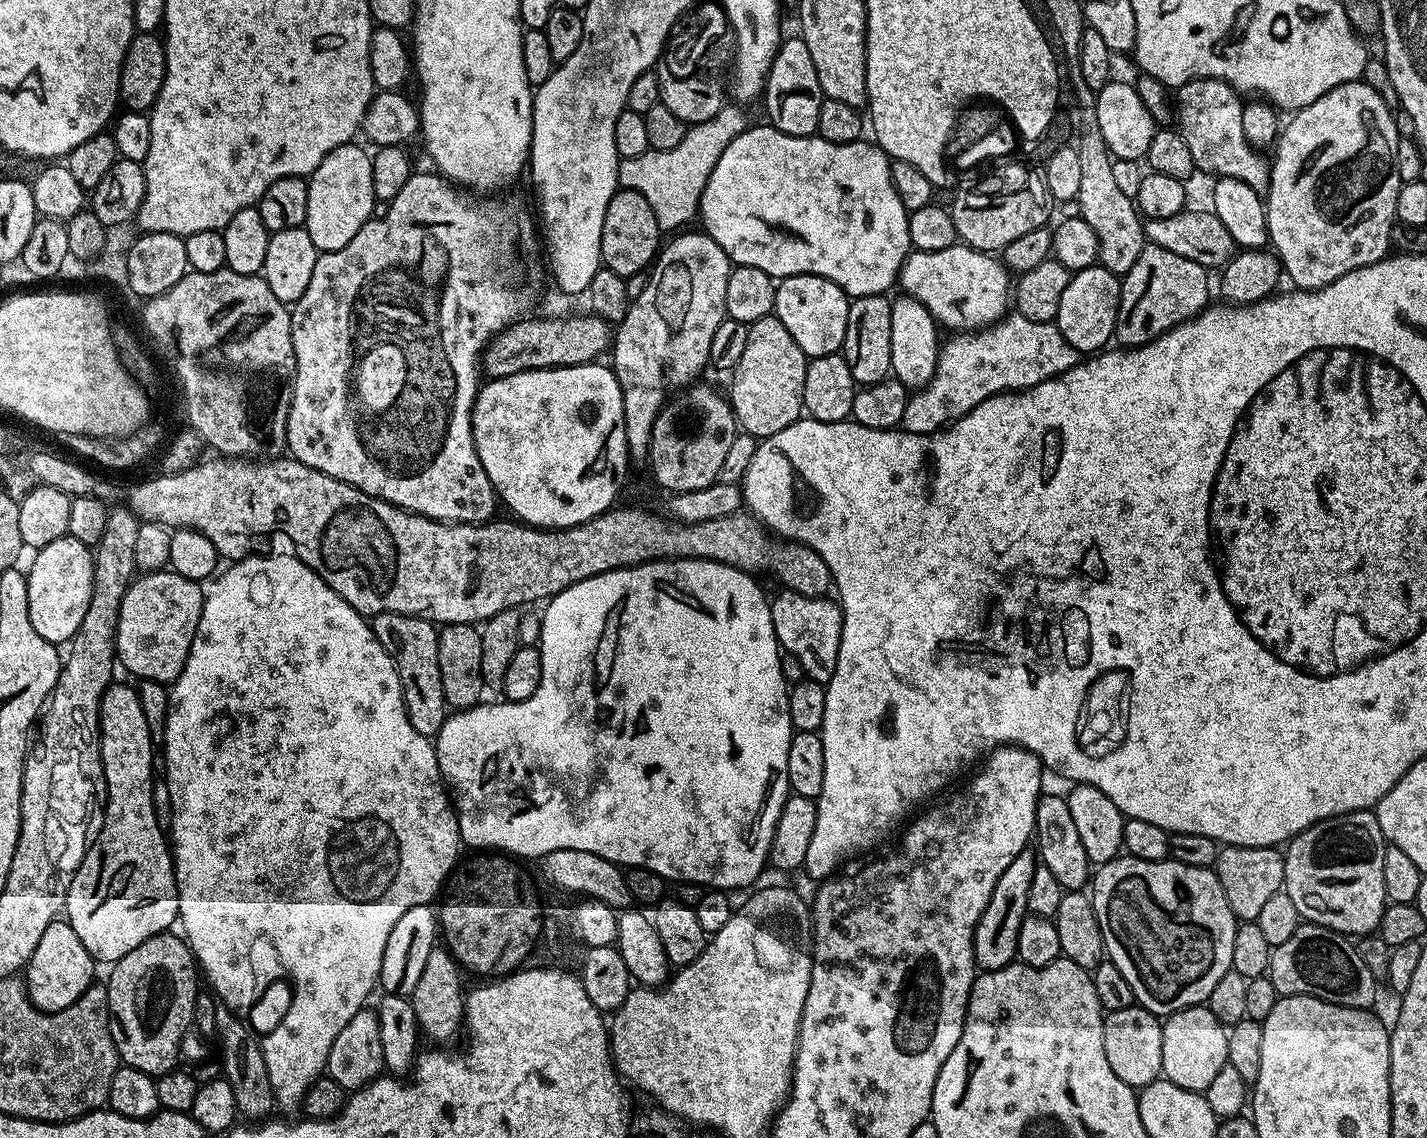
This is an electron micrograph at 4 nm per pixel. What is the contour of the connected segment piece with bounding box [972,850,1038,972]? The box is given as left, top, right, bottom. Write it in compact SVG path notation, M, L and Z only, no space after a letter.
M1025 850L1017 854L1014 862L1010 862L1010 866L1006 866L1006 870L1002 870L1002 878L998 878L998 882L994 886L994 894L990 894L990 902L980 916L974 934L972 949L976 955L977 969L993 972L1017 959L1018 930L1022 926L1025 916L1029 915L1030 882L1034 882L1034 870L1037 867L1037 857L1031 851Z

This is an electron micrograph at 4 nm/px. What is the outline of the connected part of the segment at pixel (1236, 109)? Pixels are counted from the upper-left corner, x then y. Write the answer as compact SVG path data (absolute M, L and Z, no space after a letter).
M1202 78L1186 82L1175 96L1176 116L1180 119L1178 131L1182 138L1186 138L1186 146L1190 146L1197 169L1201 173L1209 172L1212 178L1241 179L1256 192L1267 193L1270 164L1265 157L1264 160L1260 157L1263 155L1248 147L1242 134L1244 104L1241 93L1221 80Z

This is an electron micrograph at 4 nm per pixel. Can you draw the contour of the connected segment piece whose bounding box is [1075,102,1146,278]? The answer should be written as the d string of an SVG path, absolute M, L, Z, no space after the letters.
M1088 102L1085 106L1080 128L1080 144L1075 145L1082 169L1082 183L1078 186L1078 215L1090 222L1098 238L1099 267L1122 278L1130 270L1130 266L1138 262L1138 254L1142 254L1144 249L1144 220L1134 201L1126 198L1126 194L1122 194L1122 189L1116 185L1113 157L1102 138L1102 130L1098 130L1095 103Z

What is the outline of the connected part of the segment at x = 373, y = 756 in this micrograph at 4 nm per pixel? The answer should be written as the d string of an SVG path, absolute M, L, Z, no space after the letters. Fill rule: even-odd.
M257 554L229 563L227 567L228 569L224 573L221 571L207 585L204 593L204 605L202 606L202 618L198 618L198 630L194 634L194 642L190 646L190 654L186 658L186 666L177 680L172 681L168 694L168 713L166 714L166 730L164 731L164 742L162 745L162 751L164 751L164 772L162 772L162 778L168 783L170 806L172 807L170 851L176 870L176 889L178 890L178 906L180 907L178 924L179 927L184 927L182 935L188 941L189 948L192 949L192 955L196 958L203 979L204 976L208 979L209 986L220 995L218 997L219 1003L224 1004L233 1014L244 1014L247 1008L254 1007L256 1000L263 998L264 991L275 980L280 980L283 976L289 976L292 979L292 1001L289 1002L288 1009L284 1012L284 1017L265 1036L262 1036L260 1049L266 1058L266 1071L270 1073L270 1086L272 1087L275 1103L279 1107L281 1104L284 1108L299 1109L303 1105L306 1090L310 1090L312 1083L328 1067L330 1046L334 1046L334 1038L338 1038L342 1026L346 1026L346 1022L350 1022L350 1018L354 1018L354 1014L358 1014L360 1009L369 1003L368 995L371 994L372 987L374 989L377 987L380 979L382 954L386 954L386 941L390 938L390 930L394 930L394 922L398 922L398 918L402 918L402 914L406 914L406 910L410 910L414 906L431 905L433 903L432 899L437 899L438 893L445 887L446 881L457 867L458 861L461 859L461 857L459 858L460 848L462 849L460 819L456 816L453 801L450 799L449 789L445 785L444 773L440 771L438 766L436 745L429 737L418 734L418 730L414 730L414 726L410 726L408 712L404 709L404 695L402 694L402 686L398 678L396 663L392 661L390 654L382 646L382 642L378 642L371 623L366 619L364 613L354 610L354 606L350 606L336 591L330 586L326 586L326 582L322 577L314 570L310 570L310 566L302 563L297 556Z

